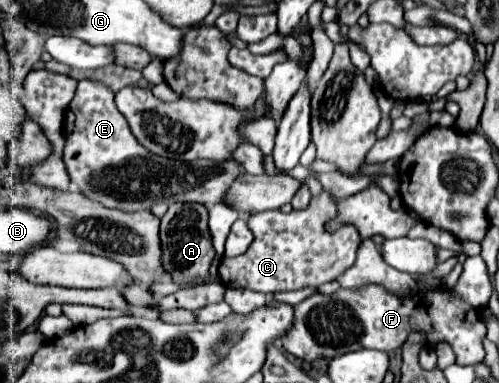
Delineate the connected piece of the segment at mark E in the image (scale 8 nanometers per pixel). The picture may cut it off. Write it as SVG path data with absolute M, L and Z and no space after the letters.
M82 79L78 91L66 111L66 145L64 163L72 189L82 191L104 207L122 211L150 209L158 201L166 203L220 203L232 183L244 173L236 159L210 161L196 159L192 163L158 157L142 147L132 135L124 115L116 109L114 91L100 83Z

